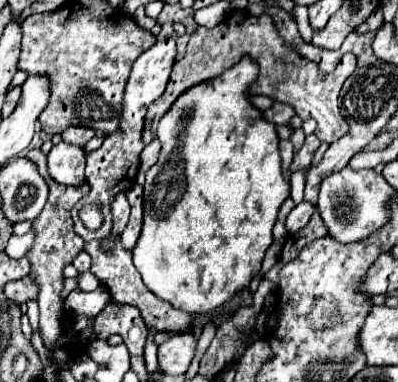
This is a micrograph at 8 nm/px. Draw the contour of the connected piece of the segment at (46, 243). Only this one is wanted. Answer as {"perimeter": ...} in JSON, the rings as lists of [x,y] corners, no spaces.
{"perimeter":[[[34,148],[26,154],[28,160],[34,160],[34,164],[38,166],[38,172],[40,176],[46,180],[48,188],[50,188],[50,196],[48,196],[48,202],[46,202],[46,208],[44,212],[38,214],[38,218],[32,222],[32,230],[36,234],[34,238],[34,244],[32,248],[26,252],[26,258],[32,262],[32,274],[34,278],[38,280],[38,306],[40,306],[40,330],[42,330],[42,338],[44,338],[44,344],[50,352],[54,352],[54,342],[56,338],[62,334],[62,328],[60,328],[60,322],[58,322],[58,314],[60,310],[64,308],[64,302],[60,298],[60,290],[62,290],[62,282],[64,282],[64,276],[62,276],[62,270],[66,264],[70,264],[74,260],[74,256],[84,248],[84,242],[82,238],[74,232],[74,224],[72,224],[72,216],[70,216],[70,210],[72,206],[84,196],[88,194],[90,186],[88,184],[80,184],[80,186],[64,186],[64,184],[58,184],[50,178],[48,170],[46,170],[46,154],[40,150],[40,148]]]}

